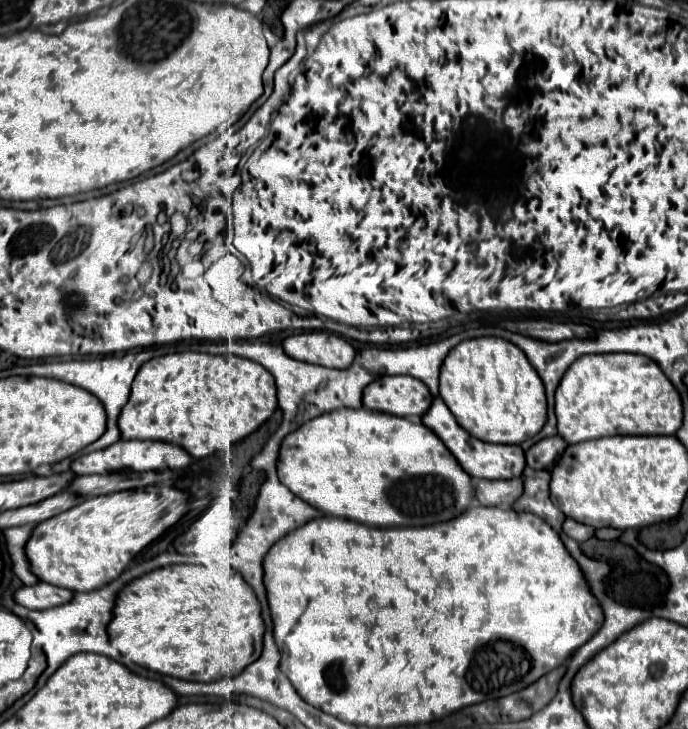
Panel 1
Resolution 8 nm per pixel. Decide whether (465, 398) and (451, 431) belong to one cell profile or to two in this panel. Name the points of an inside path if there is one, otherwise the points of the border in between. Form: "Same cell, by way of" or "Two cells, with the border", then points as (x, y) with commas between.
Two cells, with the border (440, 397), (451, 411), (451, 414), (455, 416), (455, 420), (461, 425), (461, 428), (465, 429), (465, 432), (485, 442), (505, 444)

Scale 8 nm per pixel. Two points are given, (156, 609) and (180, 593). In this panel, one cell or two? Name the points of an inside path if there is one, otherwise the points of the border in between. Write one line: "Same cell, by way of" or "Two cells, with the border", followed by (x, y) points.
Same cell, by way of (175, 593)

